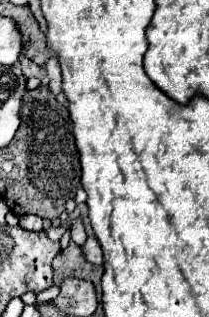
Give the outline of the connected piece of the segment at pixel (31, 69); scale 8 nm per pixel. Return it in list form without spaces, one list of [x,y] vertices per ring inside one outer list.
[[[23,50],[21,51],[21,54],[19,56],[19,62],[21,64],[21,69],[23,72],[23,75],[26,78],[30,77],[37,77],[41,78],[42,77],[42,67],[36,65],[33,63],[31,60],[29,60],[24,54]]]

